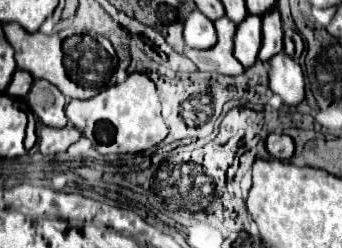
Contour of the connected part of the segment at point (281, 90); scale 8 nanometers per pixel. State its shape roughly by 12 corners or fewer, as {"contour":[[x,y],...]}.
{"contour":[[279,52],[269,60],[269,88],[287,106],[305,98],[301,66]]}

